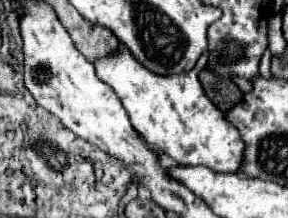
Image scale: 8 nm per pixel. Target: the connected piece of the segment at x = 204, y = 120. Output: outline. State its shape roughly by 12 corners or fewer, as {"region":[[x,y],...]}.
{"region":[[96,59],[132,127],[178,165],[238,173],[244,143],[192,71]]}

